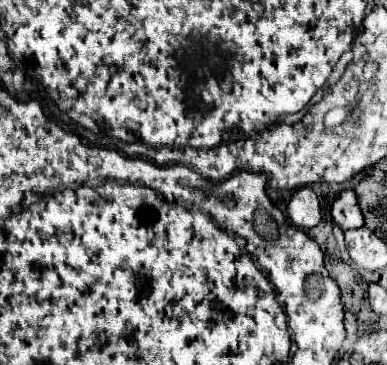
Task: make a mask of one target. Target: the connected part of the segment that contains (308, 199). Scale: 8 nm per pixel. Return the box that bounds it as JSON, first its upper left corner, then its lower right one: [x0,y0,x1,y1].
[287,188,321,230]

